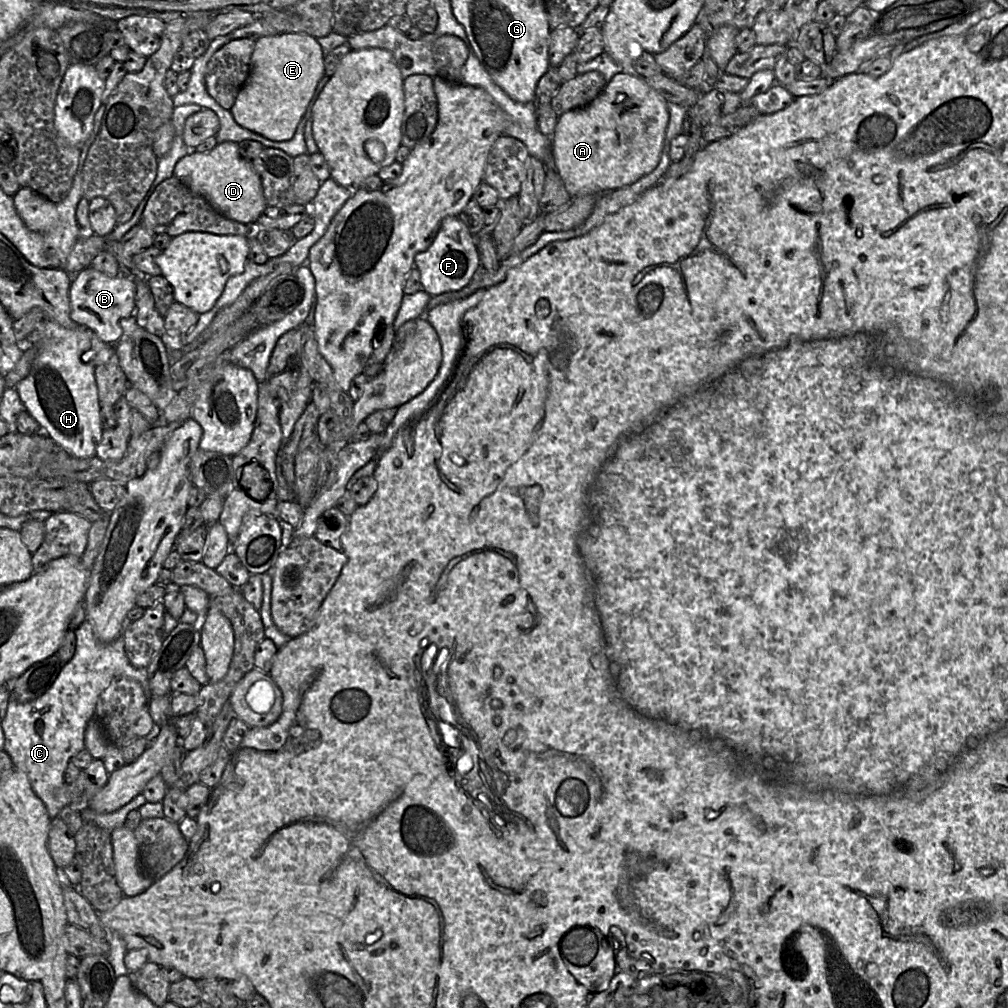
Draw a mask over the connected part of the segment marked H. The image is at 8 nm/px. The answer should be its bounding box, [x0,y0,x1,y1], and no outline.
[15,318,103,456]

